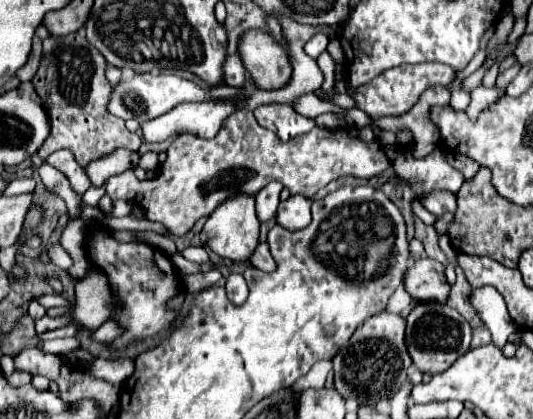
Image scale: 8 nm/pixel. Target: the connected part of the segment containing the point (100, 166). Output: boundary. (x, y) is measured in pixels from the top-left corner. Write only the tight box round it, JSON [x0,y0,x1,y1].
[85,148,139,188]

